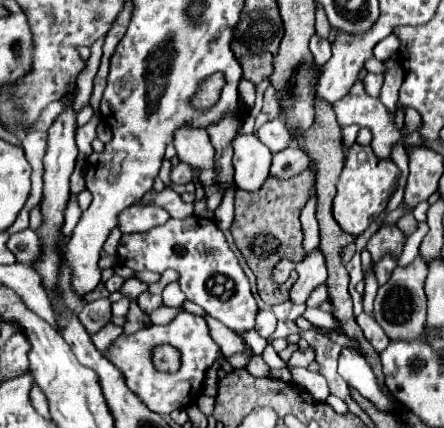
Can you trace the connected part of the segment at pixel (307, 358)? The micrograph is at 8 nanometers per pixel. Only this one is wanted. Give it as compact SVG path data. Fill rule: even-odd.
M309 346L309 349L304 352L299 350L295 351L288 360L288 364L290 365L290 368L308 368L308 366L310 366L310 364L314 361L314 356L313 347Z

